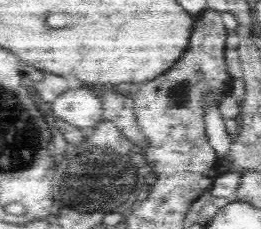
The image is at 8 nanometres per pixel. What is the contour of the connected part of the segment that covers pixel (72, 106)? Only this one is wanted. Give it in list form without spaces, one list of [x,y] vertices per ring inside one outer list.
[[[85,88],[65,90],[51,102],[53,116],[79,130],[91,130],[103,120],[103,102]]]

